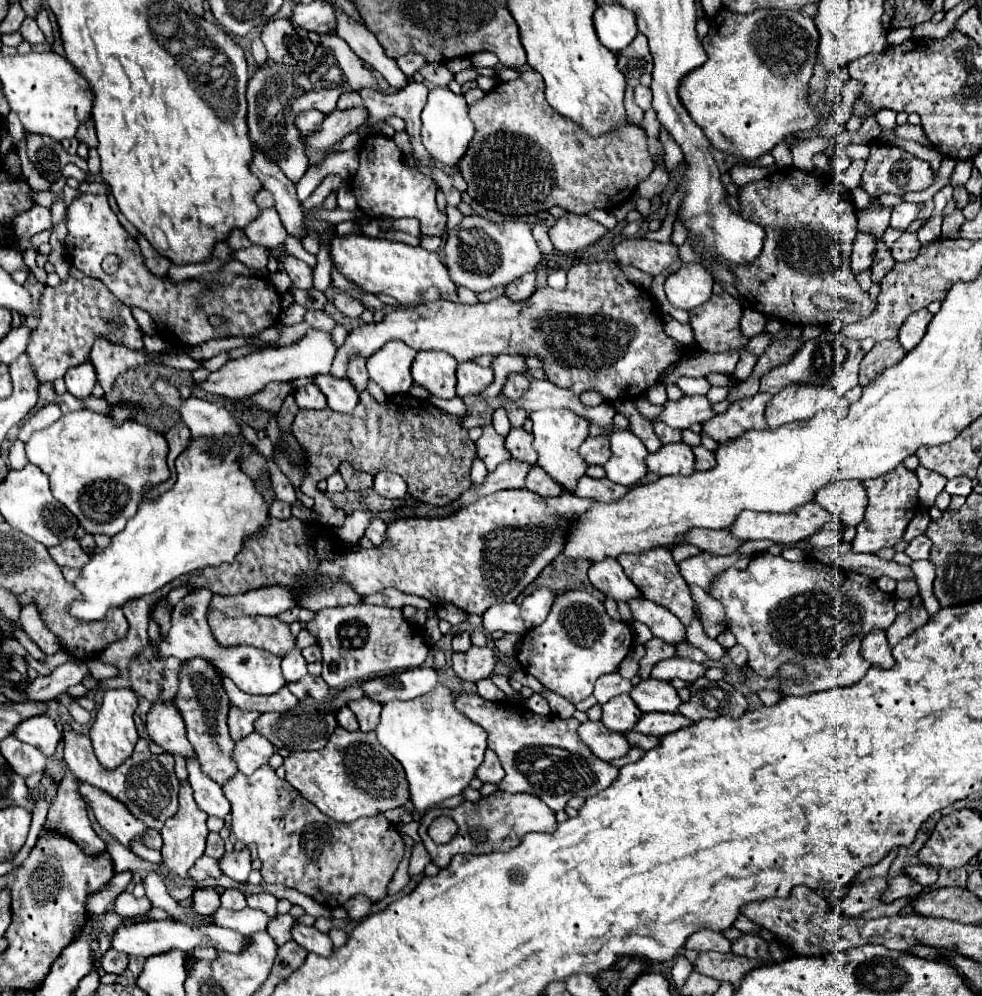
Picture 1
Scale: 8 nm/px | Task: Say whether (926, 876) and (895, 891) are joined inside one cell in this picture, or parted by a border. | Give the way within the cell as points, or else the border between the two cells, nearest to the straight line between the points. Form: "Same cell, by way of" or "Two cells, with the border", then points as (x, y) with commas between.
Two cells, with the border (903, 872), (906, 875), (915, 878), (915, 880), (926, 889)

